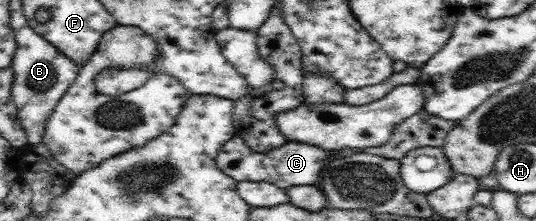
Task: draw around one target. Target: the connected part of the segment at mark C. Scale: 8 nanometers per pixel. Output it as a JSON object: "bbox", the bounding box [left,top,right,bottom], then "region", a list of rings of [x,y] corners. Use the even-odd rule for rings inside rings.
{"bbox":[216,135,330,190],"region":[[[235,135],[233,139],[221,146],[216,162],[223,173],[238,183],[241,181],[266,182],[287,190],[293,185],[315,185],[321,177],[321,169],[330,154],[322,147],[299,143],[299,141],[285,142],[282,146],[271,151],[253,151],[242,137]]]}

